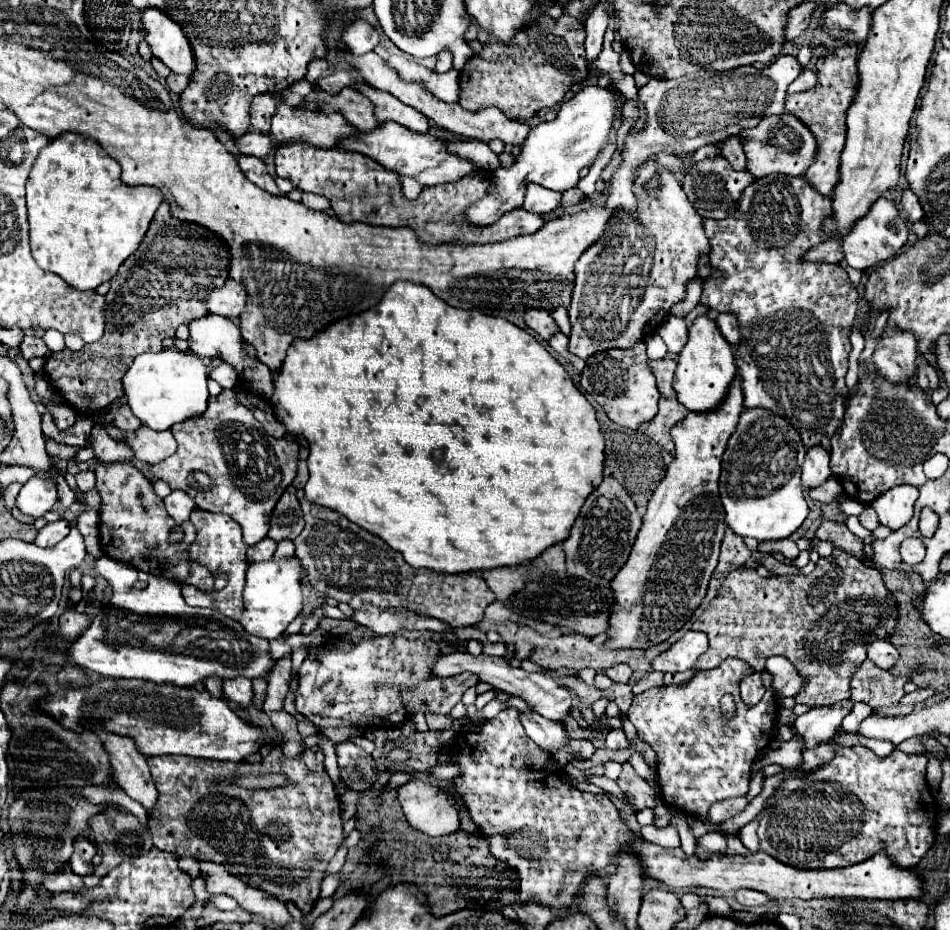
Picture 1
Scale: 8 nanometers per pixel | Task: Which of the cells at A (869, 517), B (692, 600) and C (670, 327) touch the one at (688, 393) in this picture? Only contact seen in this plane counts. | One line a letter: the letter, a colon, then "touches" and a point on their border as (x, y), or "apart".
A: apart
B: touches (718, 406)
C: touches (686, 340)

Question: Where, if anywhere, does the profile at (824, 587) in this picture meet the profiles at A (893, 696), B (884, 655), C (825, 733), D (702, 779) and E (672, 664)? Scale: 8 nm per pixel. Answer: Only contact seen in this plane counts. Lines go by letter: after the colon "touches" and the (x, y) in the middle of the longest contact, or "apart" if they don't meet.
A: touches (853, 674)
B: touches (872, 642)
C: touches (831, 703)
D: touches (728, 658)
E: touches (707, 640)

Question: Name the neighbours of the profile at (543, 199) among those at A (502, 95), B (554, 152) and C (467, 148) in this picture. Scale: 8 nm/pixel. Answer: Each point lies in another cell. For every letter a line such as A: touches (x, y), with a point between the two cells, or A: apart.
A: apart
B: touches (541, 186)
C: apart

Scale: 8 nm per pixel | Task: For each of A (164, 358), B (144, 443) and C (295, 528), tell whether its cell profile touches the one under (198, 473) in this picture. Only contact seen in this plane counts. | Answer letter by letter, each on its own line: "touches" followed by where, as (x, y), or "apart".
A: touches (193, 418)
B: touches (170, 454)
C: touches (275, 507)

